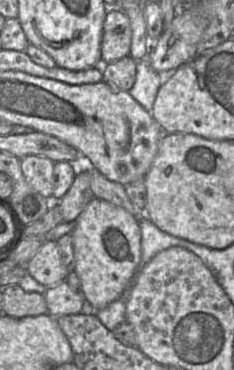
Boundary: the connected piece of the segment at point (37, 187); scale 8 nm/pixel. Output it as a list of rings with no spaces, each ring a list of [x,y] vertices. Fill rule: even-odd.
[[[28,155],[20,163],[27,183],[40,195],[51,199],[55,162],[45,156]]]

